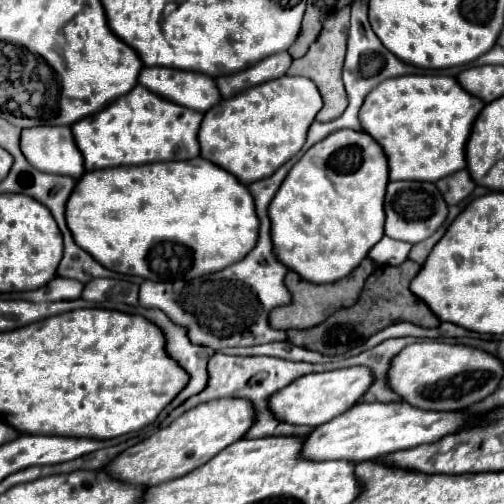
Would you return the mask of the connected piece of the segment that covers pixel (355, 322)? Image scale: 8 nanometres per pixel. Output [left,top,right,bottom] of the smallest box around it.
[287,261,441,355]

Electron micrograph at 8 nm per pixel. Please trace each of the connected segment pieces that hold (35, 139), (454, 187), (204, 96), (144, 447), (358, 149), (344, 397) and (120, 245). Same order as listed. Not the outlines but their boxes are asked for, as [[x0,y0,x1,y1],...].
[[21,127,85,179],[437,169,475,205],[139,67,221,111],[105,399,255,485],[269,129,387,283],[271,367,375,425],[65,157,259,281]]

